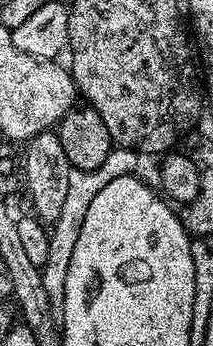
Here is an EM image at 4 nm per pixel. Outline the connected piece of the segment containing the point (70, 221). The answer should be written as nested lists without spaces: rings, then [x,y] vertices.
[[[113,147],[112,153],[106,158],[98,170],[86,170],[85,172],[73,171],[70,174],[70,187],[66,190],[66,202],[62,206],[62,214],[51,225],[48,241],[50,242],[50,254],[48,263],[44,265],[44,285],[46,294],[50,298],[53,309],[60,310],[64,307],[64,287],[66,286],[66,274],[70,271],[70,258],[74,254],[74,245],[78,243],[78,234],[82,234],[82,222],[86,222],[86,212],[90,210],[90,204],[98,195],[98,190],[106,186],[106,182],[114,182],[114,178],[131,176],[137,171],[141,157],[132,148]]]

